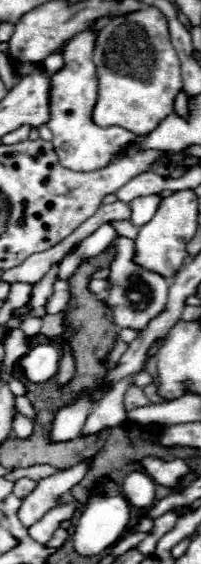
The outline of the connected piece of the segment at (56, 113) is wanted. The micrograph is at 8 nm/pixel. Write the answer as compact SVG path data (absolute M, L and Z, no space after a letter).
M92 26L90 30L82 30L82 34L76 34L62 48L64 66L58 72L50 74L50 78L54 78L54 90L50 90L50 122L46 122L46 126L54 134L52 144L56 148L60 164L74 172L92 172L102 166L108 166L124 152L128 144L138 142L138 136L126 128L120 126L100 128L92 122L92 108L96 104L96 88L98 88L96 66L92 62L94 42L96 42L96 32Z

